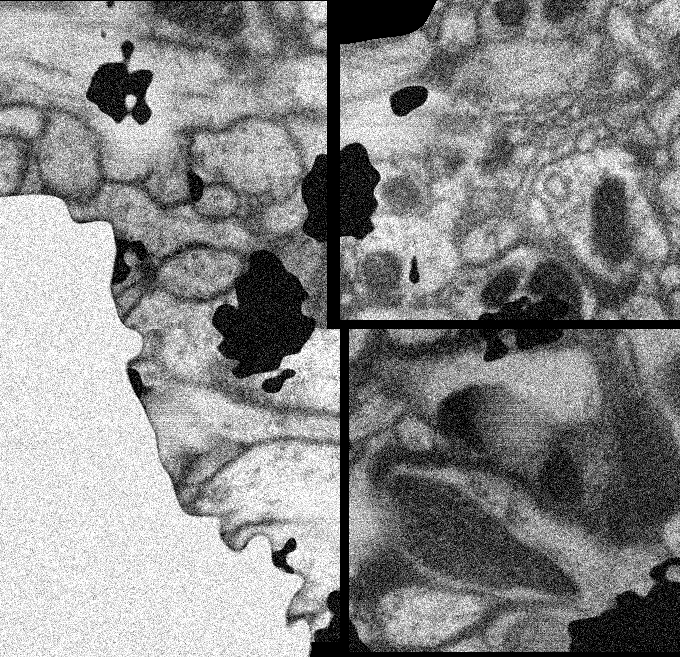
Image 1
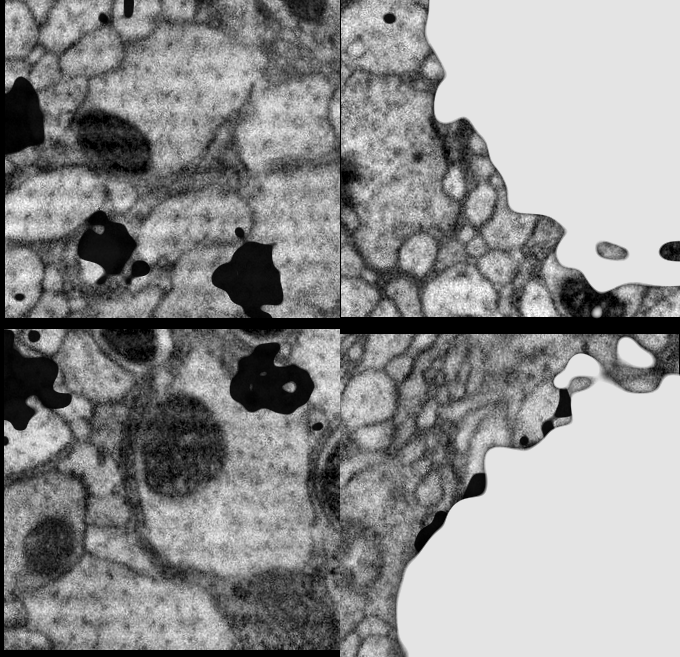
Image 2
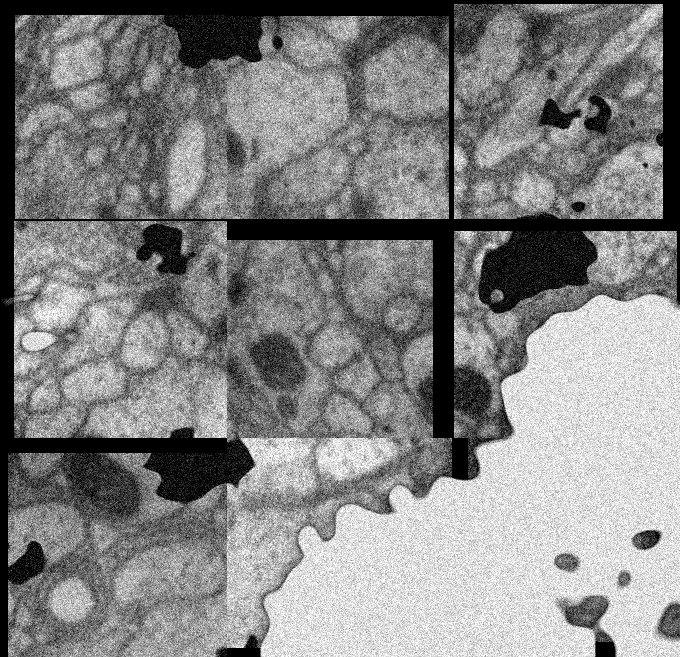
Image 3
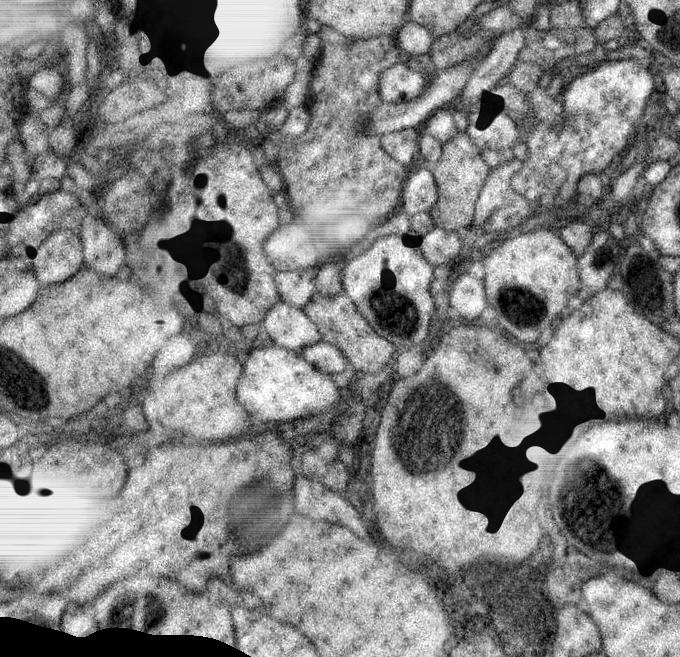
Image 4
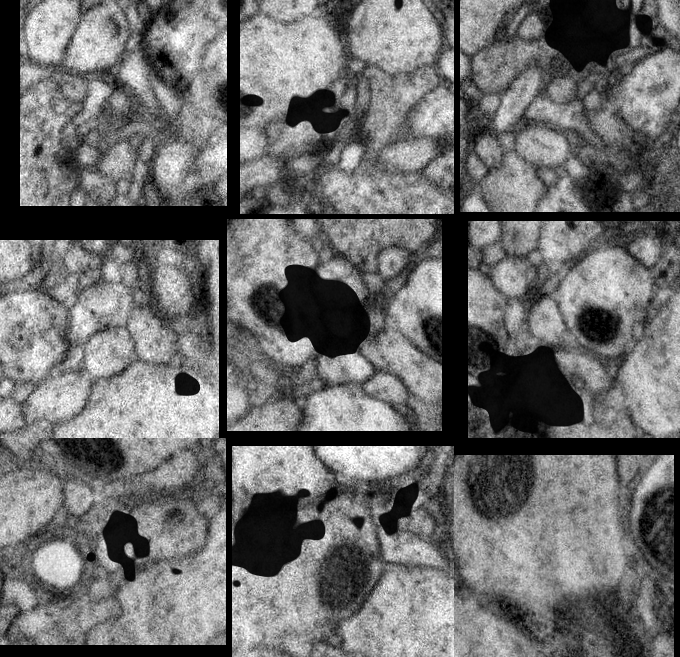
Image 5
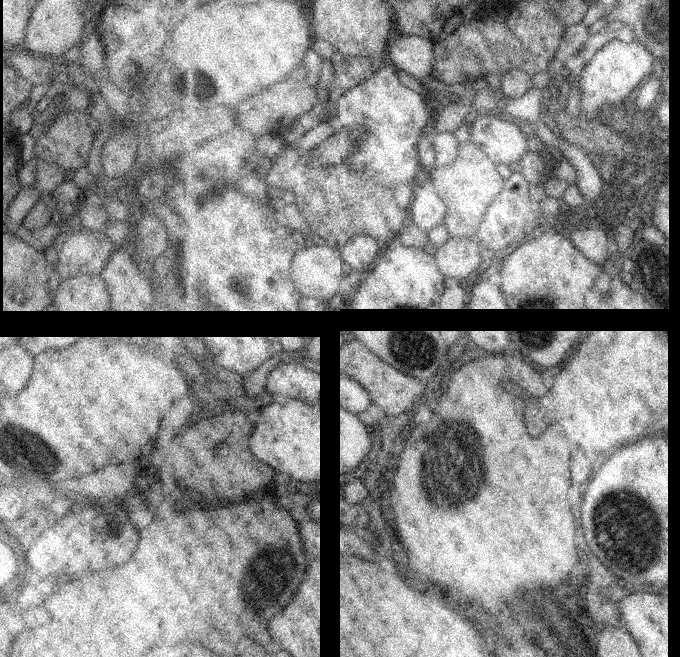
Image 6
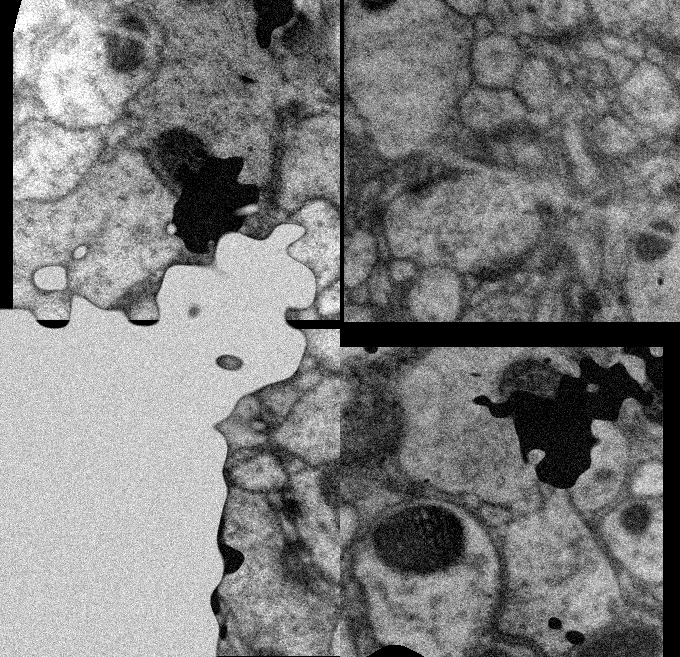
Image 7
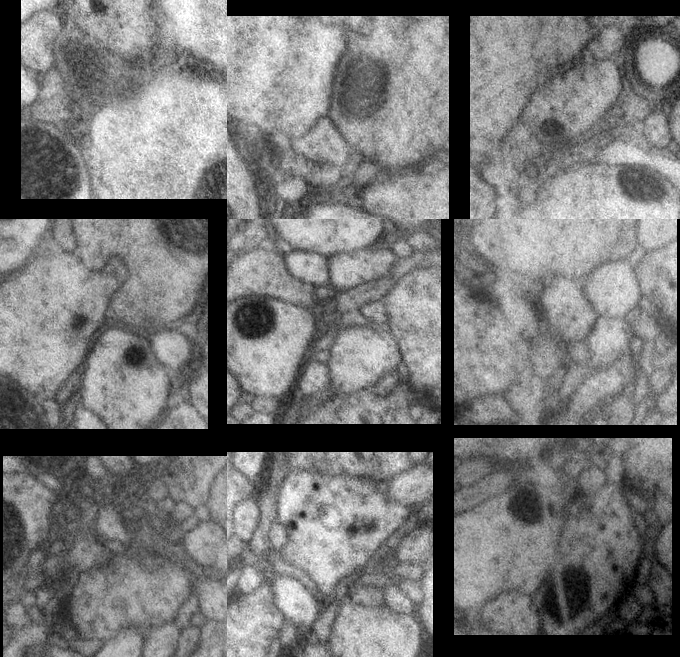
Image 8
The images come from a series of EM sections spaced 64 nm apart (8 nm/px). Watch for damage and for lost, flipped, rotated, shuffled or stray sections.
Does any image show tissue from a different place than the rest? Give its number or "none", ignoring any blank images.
1

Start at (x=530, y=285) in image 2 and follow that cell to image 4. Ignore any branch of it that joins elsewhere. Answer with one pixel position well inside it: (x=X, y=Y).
(x=469, y=298)

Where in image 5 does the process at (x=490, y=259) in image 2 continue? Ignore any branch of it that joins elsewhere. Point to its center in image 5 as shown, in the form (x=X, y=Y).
(x=514, y=276)

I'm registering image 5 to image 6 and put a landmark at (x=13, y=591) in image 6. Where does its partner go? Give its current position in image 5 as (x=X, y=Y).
(x=82, y=588)

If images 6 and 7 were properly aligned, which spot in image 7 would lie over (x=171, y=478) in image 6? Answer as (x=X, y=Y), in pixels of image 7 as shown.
(x=322, y=109)

